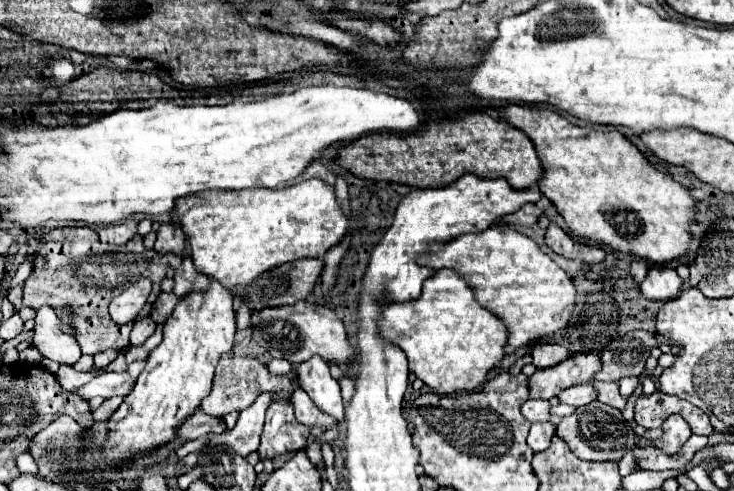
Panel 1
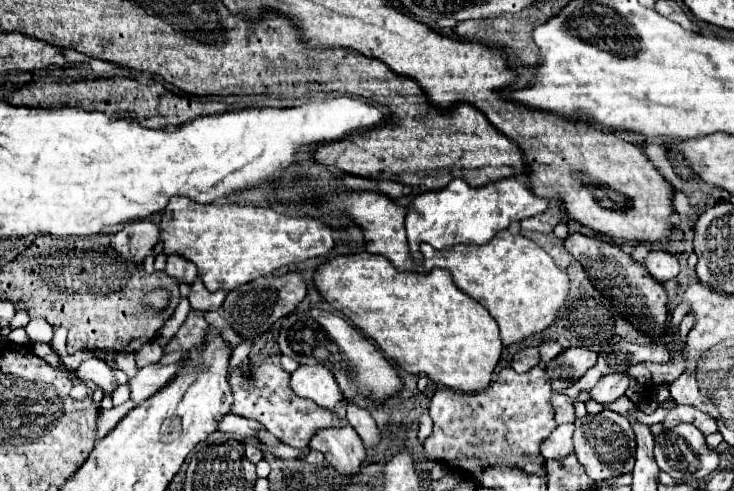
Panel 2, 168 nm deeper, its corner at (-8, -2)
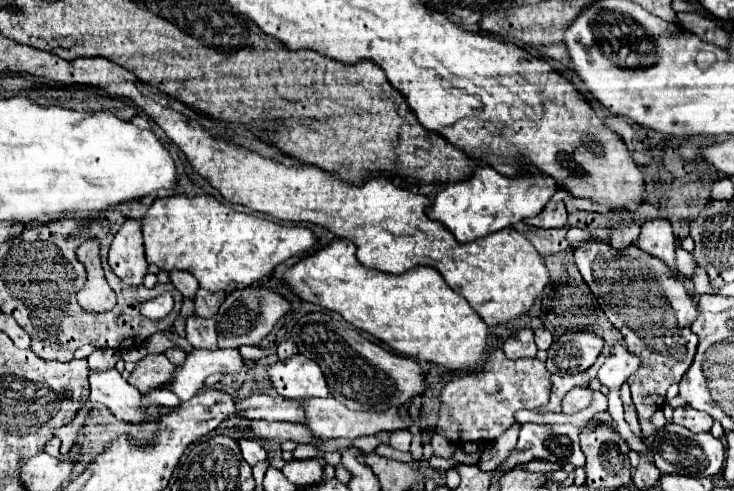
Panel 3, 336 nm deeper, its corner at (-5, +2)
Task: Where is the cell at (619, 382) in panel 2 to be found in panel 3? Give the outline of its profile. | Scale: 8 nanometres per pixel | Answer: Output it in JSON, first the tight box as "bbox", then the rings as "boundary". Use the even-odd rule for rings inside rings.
{"bbox":[597,343,641,389],"boundary":[[[615,343],[611,347],[611,357],[605,359],[605,363],[601,365],[597,377],[605,387],[619,389],[627,381],[627,377],[637,371],[639,363],[641,361],[637,359],[637,355],[629,353],[623,343]]]}

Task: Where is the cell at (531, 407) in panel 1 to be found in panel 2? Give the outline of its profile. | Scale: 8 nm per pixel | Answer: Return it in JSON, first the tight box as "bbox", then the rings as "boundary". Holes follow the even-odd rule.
{"bbox":[552,393,574,423],"boundary":[[[564,393],[552,395],[552,407],[554,407],[554,419],[556,423],[574,423],[574,405],[572,399]]]}

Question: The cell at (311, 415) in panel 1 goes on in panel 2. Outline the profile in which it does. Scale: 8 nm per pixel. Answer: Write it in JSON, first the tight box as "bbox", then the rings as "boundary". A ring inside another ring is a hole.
{"bbox":[310,413,366,475],"boundary":[[[336,413],[332,419],[332,427],[324,431],[316,431],[310,443],[312,449],[322,451],[326,461],[334,465],[342,475],[352,475],[366,461],[366,451],[360,435],[350,427],[346,417]]]}

